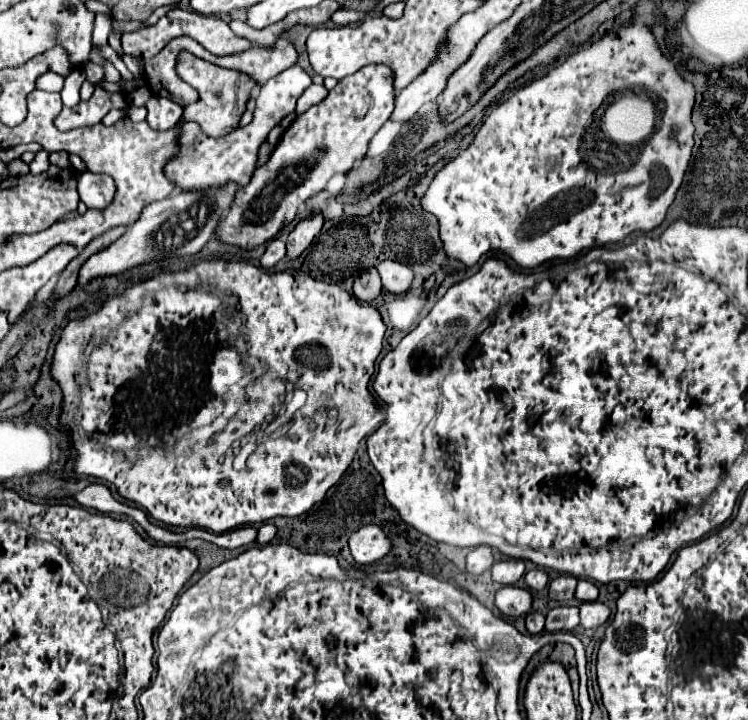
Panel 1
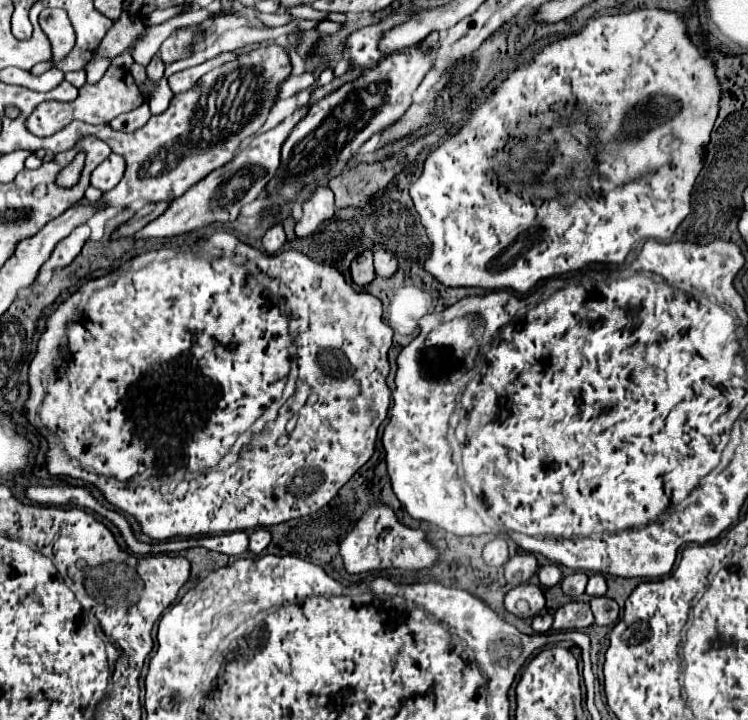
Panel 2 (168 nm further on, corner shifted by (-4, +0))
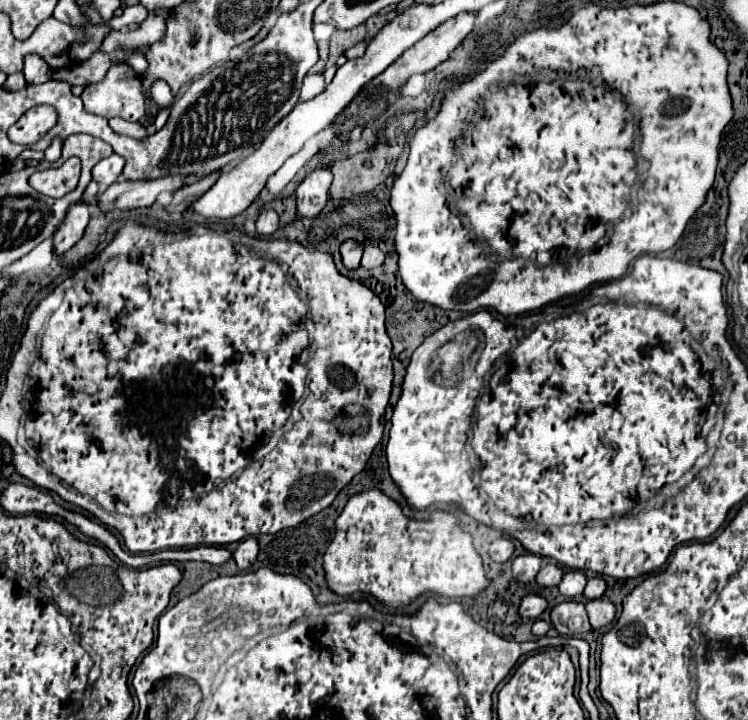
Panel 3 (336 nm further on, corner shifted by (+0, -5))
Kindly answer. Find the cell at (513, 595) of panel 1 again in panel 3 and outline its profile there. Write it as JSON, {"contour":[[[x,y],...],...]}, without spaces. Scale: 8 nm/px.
{"contour":[[[529,593],[529,595],[525,595],[525,597],[521,599],[519,615],[521,615],[523,619],[537,619],[545,609],[547,609],[547,601],[545,601],[543,597],[539,597],[539,595]]]}

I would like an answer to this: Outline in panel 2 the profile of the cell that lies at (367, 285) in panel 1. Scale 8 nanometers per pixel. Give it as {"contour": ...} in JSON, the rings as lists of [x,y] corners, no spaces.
{"contour":[[[365,250],[351,262],[351,276],[353,282],[359,286],[369,284],[375,278],[375,268],[373,268],[373,254],[371,250]]]}

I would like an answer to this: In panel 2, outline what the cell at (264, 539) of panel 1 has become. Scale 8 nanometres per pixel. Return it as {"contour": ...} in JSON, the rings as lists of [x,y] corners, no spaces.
{"contour":[[[259,528],[259,530],[251,532],[251,536],[249,536],[249,552],[261,554],[269,542],[271,542],[271,534],[265,528]]]}

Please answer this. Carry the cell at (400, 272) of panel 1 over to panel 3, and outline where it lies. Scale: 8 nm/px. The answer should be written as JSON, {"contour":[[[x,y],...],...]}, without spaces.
{"contour":[[[367,245],[365,253],[363,253],[361,267],[365,267],[365,269],[377,269],[377,267],[383,265],[383,259],[385,259],[385,255],[383,255],[381,249],[377,249],[373,245]]]}

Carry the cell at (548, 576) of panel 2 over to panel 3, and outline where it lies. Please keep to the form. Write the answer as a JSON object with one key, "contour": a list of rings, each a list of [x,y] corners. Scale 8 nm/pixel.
{"contour":[[[547,563],[537,573],[537,583],[543,585],[543,587],[555,587],[555,585],[559,585],[561,579],[563,579],[563,569],[559,565]]]}

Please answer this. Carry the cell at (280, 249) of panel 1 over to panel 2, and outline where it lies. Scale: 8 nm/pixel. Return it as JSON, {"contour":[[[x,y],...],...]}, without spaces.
{"contour":[[[275,224],[273,228],[269,228],[269,230],[265,232],[265,236],[261,238],[261,242],[263,242],[263,248],[265,248],[269,254],[277,252],[277,250],[285,244],[285,232],[283,232],[283,226],[281,226],[281,224]]]}

